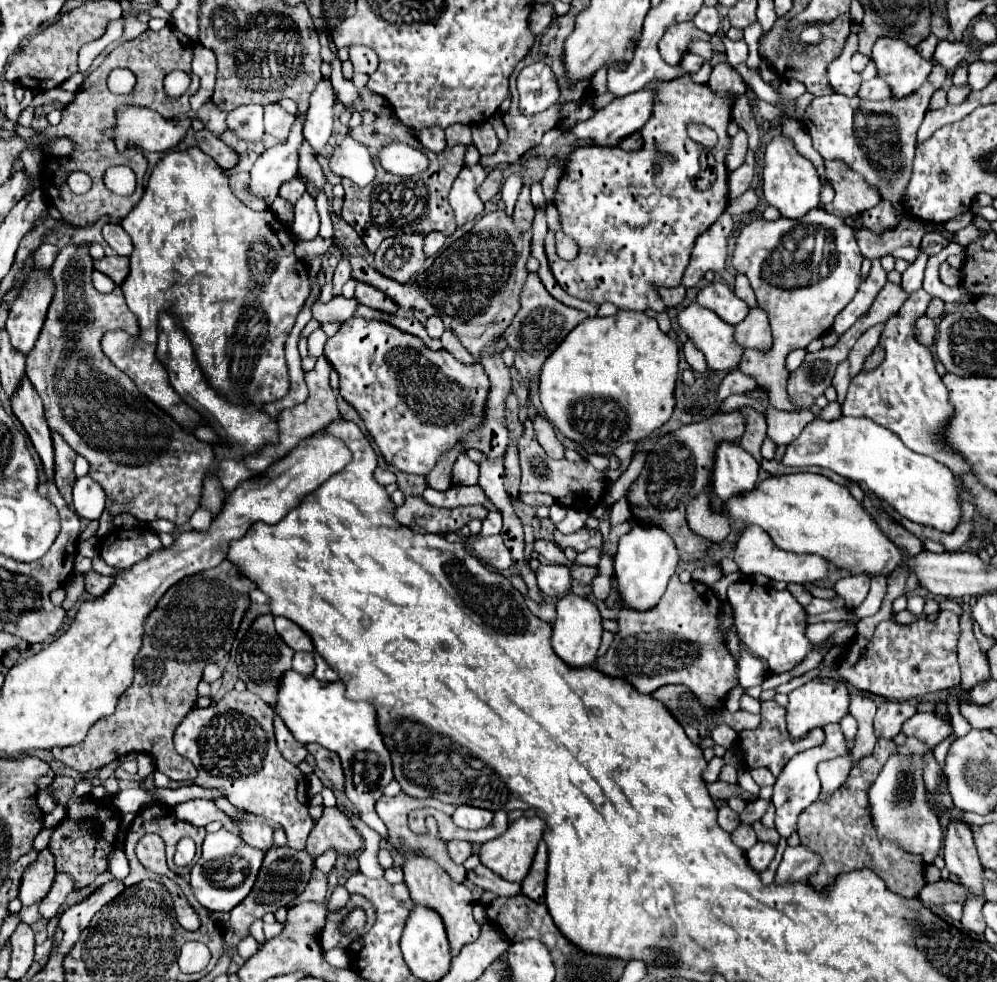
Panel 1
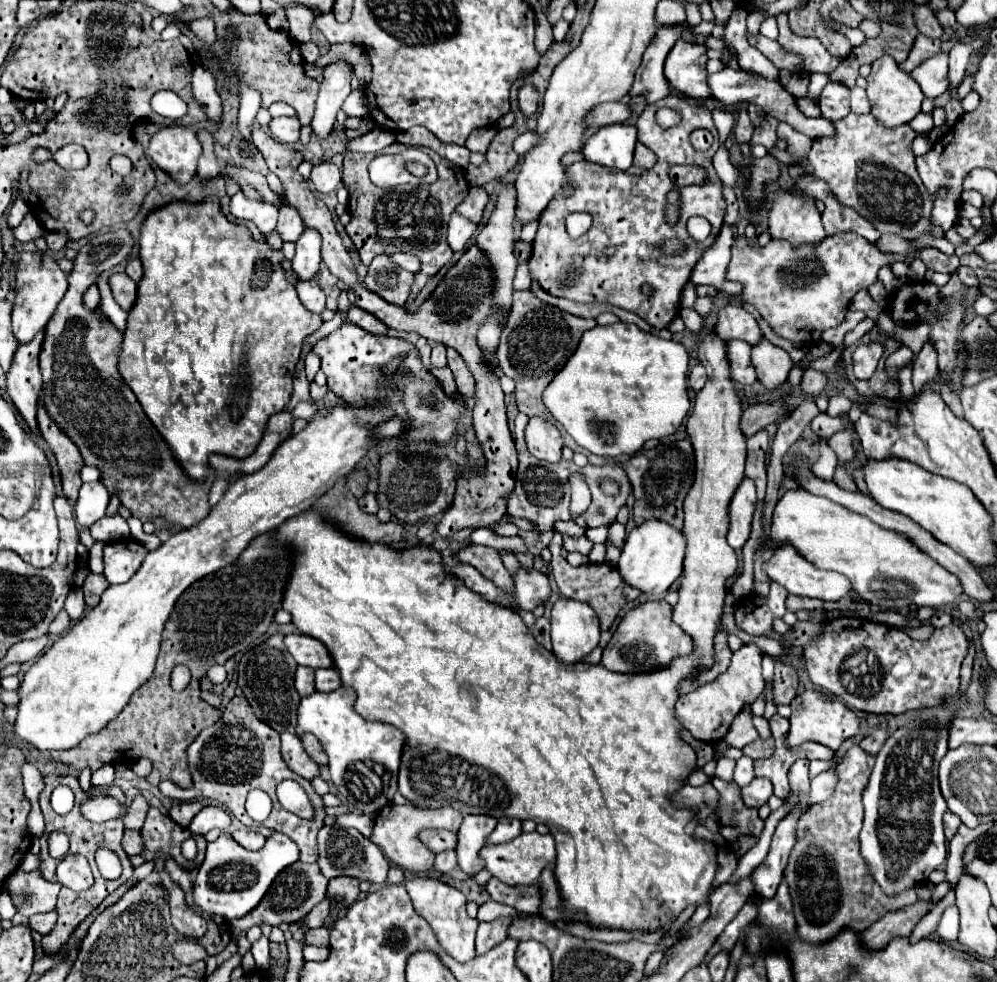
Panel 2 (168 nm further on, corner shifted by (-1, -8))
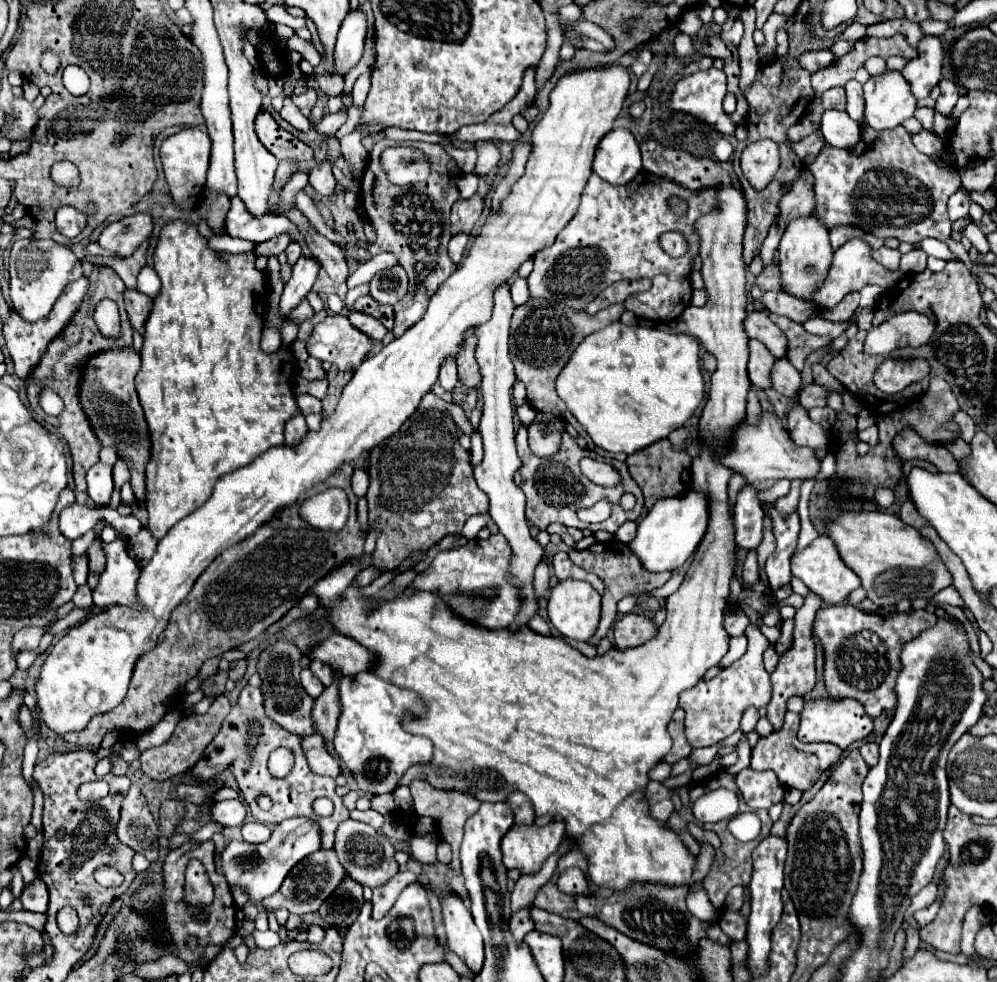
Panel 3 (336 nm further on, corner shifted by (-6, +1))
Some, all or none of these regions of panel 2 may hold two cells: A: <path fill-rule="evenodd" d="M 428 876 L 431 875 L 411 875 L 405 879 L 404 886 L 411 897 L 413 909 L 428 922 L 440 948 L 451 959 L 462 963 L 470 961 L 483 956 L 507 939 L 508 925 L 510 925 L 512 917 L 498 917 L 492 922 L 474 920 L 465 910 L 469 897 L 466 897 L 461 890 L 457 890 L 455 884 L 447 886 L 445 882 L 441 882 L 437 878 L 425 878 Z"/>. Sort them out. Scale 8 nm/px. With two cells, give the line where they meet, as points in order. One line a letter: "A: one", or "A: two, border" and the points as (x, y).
A: two, border (479, 922), (475, 932), (474, 950), (476, 956)

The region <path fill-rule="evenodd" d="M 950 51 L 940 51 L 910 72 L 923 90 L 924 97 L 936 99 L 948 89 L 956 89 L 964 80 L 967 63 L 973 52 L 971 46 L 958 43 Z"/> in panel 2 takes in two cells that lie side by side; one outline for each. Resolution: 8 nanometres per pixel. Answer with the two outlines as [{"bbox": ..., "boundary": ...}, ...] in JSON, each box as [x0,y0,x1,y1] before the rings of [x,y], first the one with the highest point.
[{"bbox":[949,44,972,90],"boundary":[[[960,44],[953,46],[949,52],[949,90],[956,89],[964,80],[967,63],[972,55],[971,46]]]},{"bbox":[910,51,949,99],"boundary":[[[940,51],[910,74],[923,90],[924,97],[936,99],[949,89],[949,54]]]}]

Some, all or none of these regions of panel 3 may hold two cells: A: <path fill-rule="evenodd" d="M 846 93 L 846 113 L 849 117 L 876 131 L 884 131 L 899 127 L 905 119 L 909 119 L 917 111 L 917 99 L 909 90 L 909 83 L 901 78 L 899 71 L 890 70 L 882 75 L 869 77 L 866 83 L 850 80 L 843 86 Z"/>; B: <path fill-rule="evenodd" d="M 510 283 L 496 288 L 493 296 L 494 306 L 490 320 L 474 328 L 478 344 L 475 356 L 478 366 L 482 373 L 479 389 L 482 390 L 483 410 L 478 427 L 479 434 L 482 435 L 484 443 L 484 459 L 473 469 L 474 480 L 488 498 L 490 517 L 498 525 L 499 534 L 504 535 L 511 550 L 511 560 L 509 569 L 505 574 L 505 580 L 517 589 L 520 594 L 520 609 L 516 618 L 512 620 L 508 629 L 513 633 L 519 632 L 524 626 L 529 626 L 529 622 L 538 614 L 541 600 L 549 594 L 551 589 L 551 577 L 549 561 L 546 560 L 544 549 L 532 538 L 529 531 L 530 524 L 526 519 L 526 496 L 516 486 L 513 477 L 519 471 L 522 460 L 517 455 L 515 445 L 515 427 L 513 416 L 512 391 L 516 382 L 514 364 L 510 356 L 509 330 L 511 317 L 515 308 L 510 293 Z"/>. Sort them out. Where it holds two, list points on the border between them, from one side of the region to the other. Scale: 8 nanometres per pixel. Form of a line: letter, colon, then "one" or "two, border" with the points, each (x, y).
A: two, border (863, 84), (864, 106), (862, 122)
B: two, border (544, 553), (534, 567), (533, 574), (534, 591), (541, 599)

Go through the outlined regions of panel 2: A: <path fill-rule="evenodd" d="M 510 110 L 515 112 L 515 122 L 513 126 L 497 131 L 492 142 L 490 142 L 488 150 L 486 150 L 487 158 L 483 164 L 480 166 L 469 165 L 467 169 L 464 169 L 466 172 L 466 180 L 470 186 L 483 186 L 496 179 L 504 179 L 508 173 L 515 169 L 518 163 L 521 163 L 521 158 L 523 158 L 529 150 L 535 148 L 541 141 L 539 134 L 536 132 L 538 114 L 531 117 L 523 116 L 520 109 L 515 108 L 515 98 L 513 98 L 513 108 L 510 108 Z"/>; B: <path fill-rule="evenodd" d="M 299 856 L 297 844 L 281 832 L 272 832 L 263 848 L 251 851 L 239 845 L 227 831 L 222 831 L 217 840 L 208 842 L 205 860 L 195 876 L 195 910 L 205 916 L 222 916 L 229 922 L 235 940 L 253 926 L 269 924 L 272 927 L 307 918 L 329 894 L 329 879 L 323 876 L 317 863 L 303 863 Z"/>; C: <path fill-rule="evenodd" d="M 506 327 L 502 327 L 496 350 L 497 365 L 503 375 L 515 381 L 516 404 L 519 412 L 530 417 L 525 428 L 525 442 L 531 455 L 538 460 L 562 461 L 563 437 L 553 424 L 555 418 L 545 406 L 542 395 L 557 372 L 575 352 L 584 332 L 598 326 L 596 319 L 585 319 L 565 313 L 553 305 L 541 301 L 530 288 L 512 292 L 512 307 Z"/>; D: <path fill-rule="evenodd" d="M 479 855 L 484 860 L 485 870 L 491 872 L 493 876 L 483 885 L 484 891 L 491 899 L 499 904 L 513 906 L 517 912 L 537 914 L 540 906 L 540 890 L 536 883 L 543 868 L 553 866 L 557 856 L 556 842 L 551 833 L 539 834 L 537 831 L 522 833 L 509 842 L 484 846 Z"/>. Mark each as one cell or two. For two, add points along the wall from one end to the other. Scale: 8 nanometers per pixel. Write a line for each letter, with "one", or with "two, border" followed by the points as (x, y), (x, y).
A: two, border (535, 131), (526, 131), (513, 142), (513, 149), (521, 157)
B: two, border (298, 861), (287, 865), (271, 881), (254, 907), (241, 917), (228, 921)
C: two, border (530, 417), (539, 416), (547, 419), (552, 424)
D: two, border (493, 877), (511, 885), (535, 885)

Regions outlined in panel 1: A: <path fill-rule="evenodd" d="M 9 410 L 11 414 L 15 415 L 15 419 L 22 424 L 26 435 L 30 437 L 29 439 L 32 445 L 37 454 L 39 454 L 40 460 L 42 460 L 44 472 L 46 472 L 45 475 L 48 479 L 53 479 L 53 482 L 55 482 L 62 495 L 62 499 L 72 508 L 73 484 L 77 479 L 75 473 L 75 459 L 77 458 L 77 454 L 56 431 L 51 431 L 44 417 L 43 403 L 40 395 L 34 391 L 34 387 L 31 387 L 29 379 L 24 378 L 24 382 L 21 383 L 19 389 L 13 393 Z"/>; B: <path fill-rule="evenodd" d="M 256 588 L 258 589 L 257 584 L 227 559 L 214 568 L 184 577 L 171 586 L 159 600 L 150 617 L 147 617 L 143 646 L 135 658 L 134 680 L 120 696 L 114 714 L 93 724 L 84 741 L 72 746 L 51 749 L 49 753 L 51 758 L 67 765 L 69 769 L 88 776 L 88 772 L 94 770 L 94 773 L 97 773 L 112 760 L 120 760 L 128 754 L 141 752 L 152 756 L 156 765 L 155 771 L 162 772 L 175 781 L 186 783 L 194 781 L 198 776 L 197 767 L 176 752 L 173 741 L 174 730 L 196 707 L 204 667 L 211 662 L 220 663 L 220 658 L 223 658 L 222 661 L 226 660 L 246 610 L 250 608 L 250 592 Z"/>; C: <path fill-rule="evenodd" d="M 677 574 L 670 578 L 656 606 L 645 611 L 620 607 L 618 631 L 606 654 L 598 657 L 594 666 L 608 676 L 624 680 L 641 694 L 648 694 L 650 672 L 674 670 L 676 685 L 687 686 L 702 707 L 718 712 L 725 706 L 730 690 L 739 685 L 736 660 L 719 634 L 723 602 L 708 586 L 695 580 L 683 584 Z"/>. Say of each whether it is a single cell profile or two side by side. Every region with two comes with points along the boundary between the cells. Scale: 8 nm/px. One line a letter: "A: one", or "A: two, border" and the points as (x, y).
A: two, border (51, 431), (54, 457), (53, 478)
B: one
C: one

